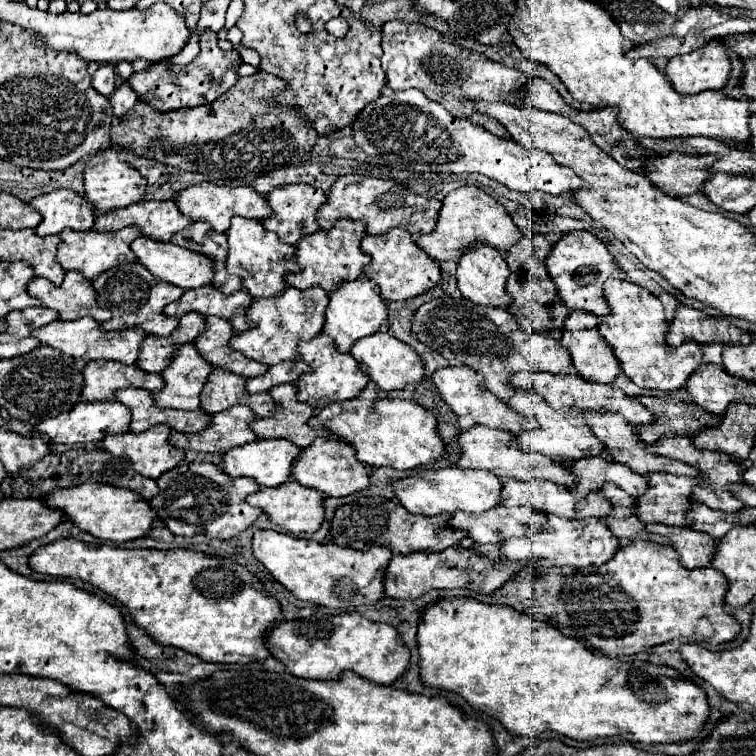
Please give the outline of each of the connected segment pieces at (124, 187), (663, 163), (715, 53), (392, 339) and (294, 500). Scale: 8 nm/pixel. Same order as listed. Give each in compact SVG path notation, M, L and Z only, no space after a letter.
M108 148L104 152L98 152L88 162L88 168L84 174L84 186L86 186L86 194L84 194L86 200L94 204L98 216L104 216L110 210L126 208L130 204L140 202L144 198L144 192L146 192L146 178L136 168L132 168L130 164L120 162L118 152L114 148Z
M670 152L666 156L648 158L646 174L662 192L676 192L678 196L690 196L702 190L704 180L710 180L710 166L714 156L688 156Z
M714 38L696 52L674 56L662 72L680 94L698 94L704 90L724 90L732 64L724 42Z
M378 332L376 336L360 340L360 344L356 344L356 348L352 348L350 354L358 360L358 364L364 368L364 372L372 378L372 382L380 390L402 390L408 384L416 386L424 380L426 374L426 366L422 358L416 354L416 350L400 342L392 332Z
M296 480L280 488L260 488L260 492L248 496L248 502L252 506L262 508L266 514L270 514L270 520L282 526L290 534L300 534L300 532L314 534L324 520L324 496L314 488L304 488Z

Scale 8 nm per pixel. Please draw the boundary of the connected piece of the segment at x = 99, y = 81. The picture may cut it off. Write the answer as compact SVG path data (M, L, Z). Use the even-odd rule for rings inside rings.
M102 64L102 66L96 70L96 74L92 76L92 86L94 86L94 90L96 90L98 94L102 94L102 96L108 98L108 96L114 92L114 88L116 88L114 66Z

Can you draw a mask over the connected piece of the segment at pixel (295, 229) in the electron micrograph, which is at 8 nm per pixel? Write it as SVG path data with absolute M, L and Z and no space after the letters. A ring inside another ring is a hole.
M292 184L292 186L278 186L274 188L268 196L266 196L268 204L272 210L276 210L276 216L264 220L262 224L276 232L280 240L284 240L286 244L298 244L304 236L308 234L314 234L320 230L318 222L316 222L316 212L318 208L326 202L326 194L324 190L320 188L314 188L314 186L306 186L306 184Z

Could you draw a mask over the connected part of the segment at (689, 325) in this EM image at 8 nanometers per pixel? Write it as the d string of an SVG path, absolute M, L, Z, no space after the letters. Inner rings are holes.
M680 306L676 312L674 322L670 322L668 344L678 346L684 342L698 342L698 344L748 344L752 342L750 334L732 326L730 318L708 318L704 312Z

